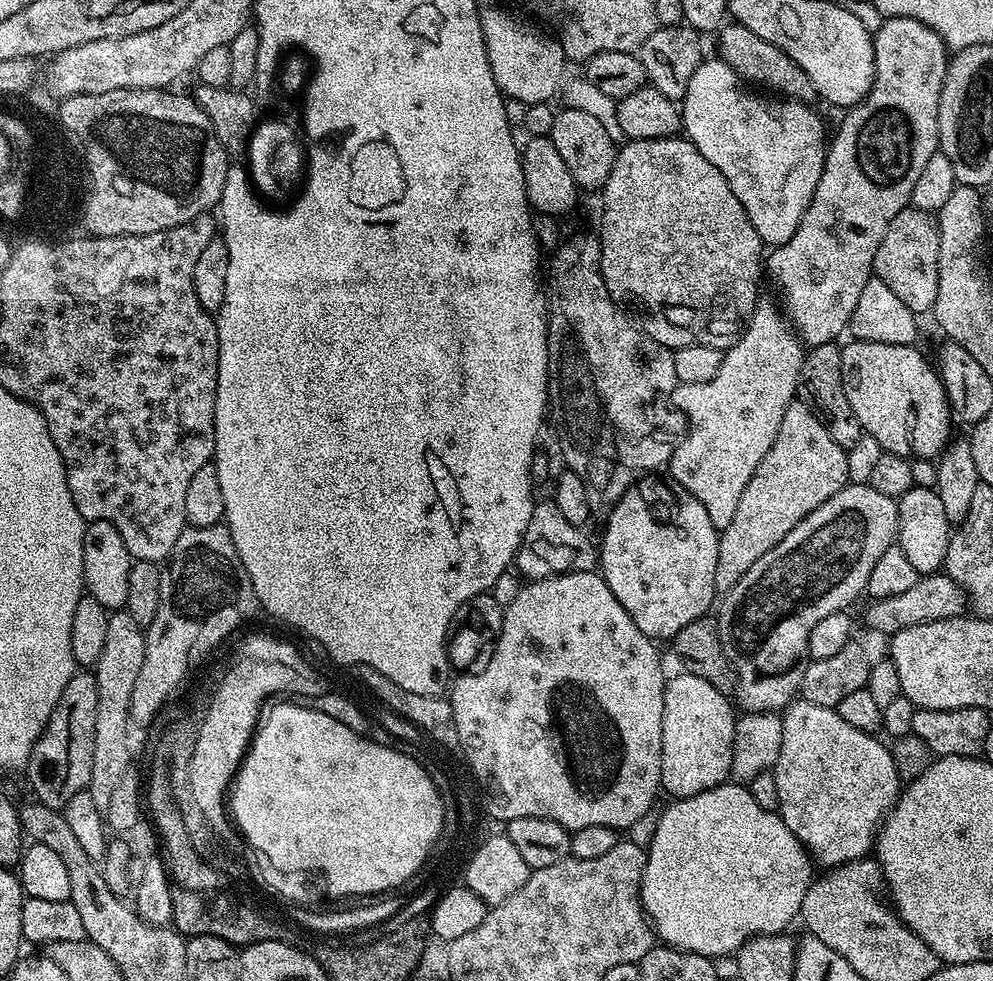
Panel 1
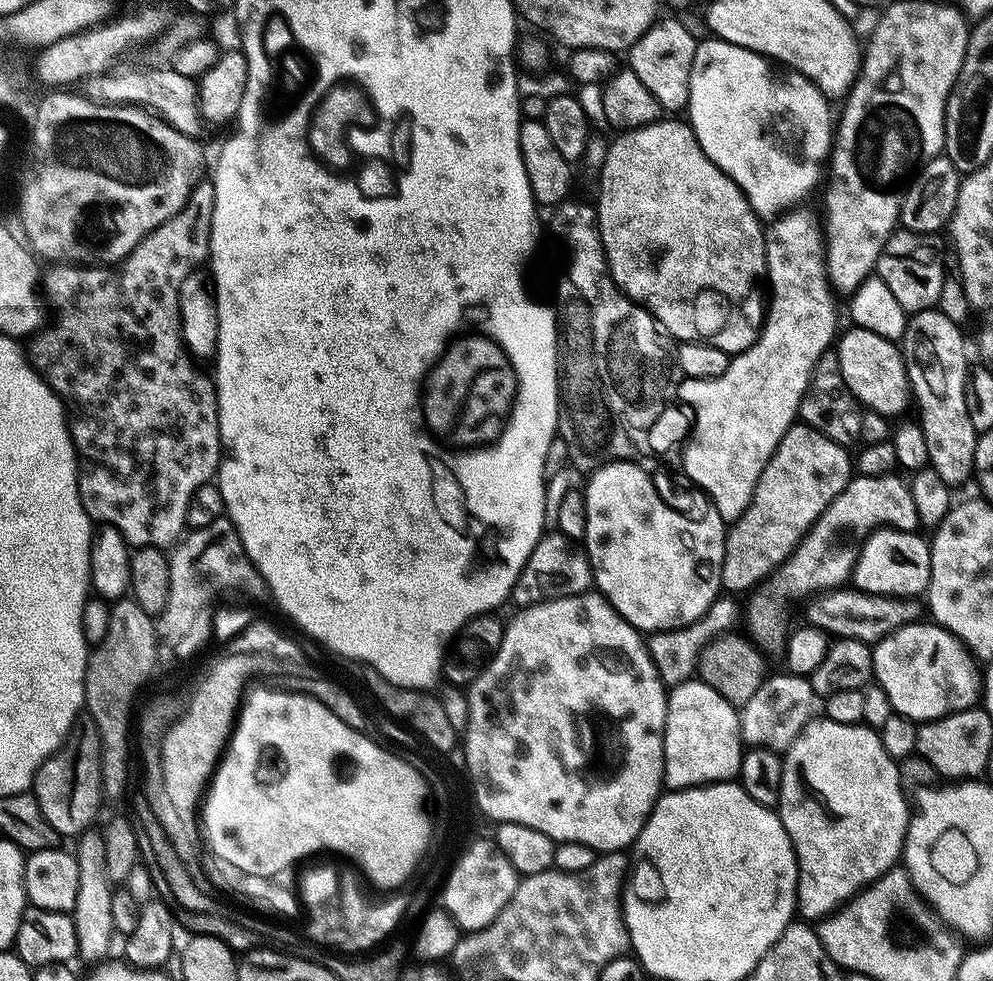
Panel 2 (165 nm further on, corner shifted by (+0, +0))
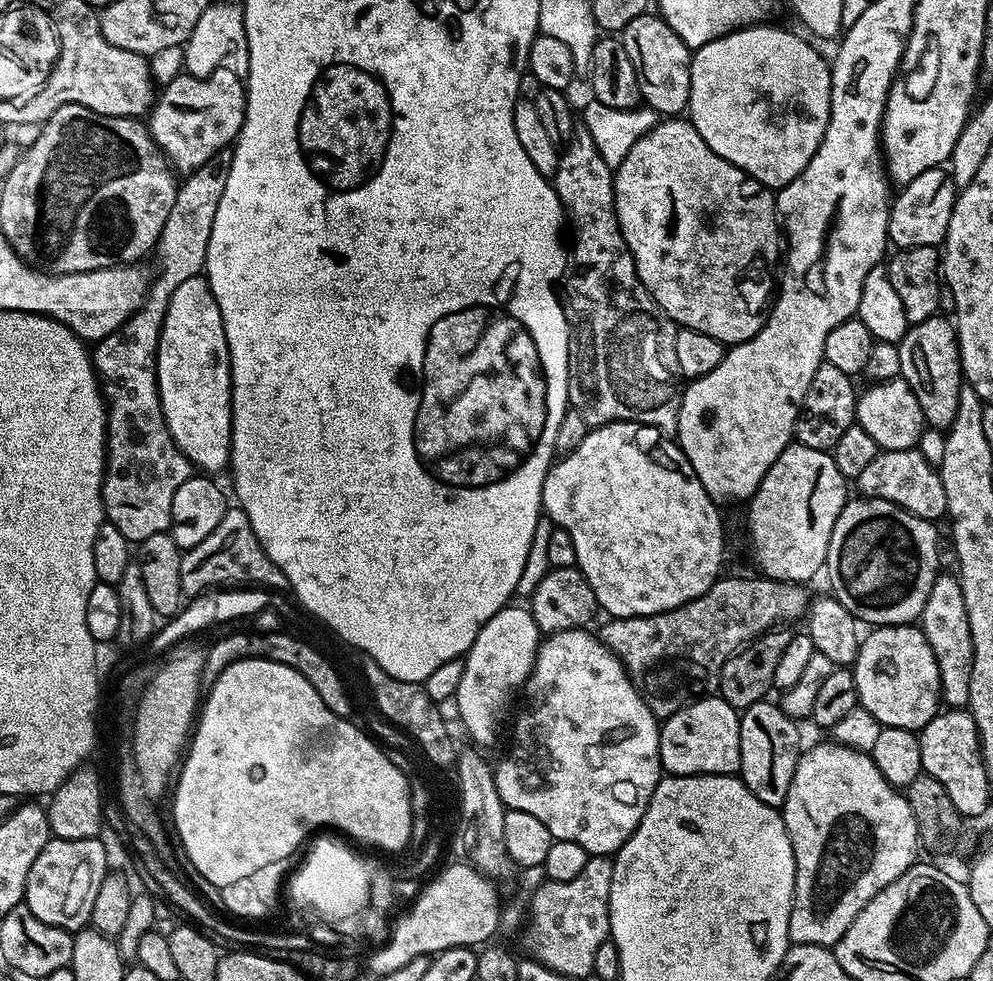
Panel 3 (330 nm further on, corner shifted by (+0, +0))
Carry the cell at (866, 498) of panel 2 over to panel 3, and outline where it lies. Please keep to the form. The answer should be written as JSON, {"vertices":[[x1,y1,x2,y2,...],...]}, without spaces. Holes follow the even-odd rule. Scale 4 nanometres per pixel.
{"vertices":[[916,448,877,451,874,462,870,462,866,470,862,470,854,484,855,487,860,487,861,497,897,504,899,508,905,508,907,512,923,520,939,521,939,516,943,517,947,510,946,493,939,471,932,468]]}

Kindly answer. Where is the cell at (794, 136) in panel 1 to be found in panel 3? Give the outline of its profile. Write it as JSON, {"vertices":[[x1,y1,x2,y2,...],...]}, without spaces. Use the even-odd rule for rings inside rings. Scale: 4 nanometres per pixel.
{"vertices":[[765,22,750,28,741,28,739,32,731,32,728,36,718,38,706,46,695,49,692,57,692,81,690,82,690,98,688,99,687,111,692,112,690,122,702,134,702,138,710,146,710,150,717,152,722,158,726,158,734,166,738,166,744,172,750,173,758,182,766,187,779,190,789,184,814,158,822,138,826,134,826,126,830,118,830,90,832,89,832,69,827,59,820,57,816,48,811,48,800,36,787,32,784,28,771,28,771,23]]}

